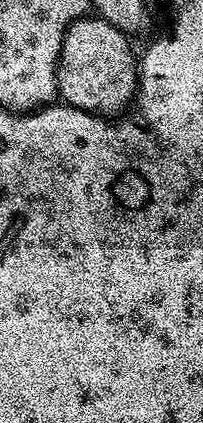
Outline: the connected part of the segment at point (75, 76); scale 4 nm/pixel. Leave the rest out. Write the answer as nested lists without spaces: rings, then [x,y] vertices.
[[[100,17],[76,19],[63,37],[63,45],[57,62],[57,93],[68,106],[90,111],[92,115],[117,117],[125,106],[134,102],[137,93],[139,59],[133,55],[130,36]]]

